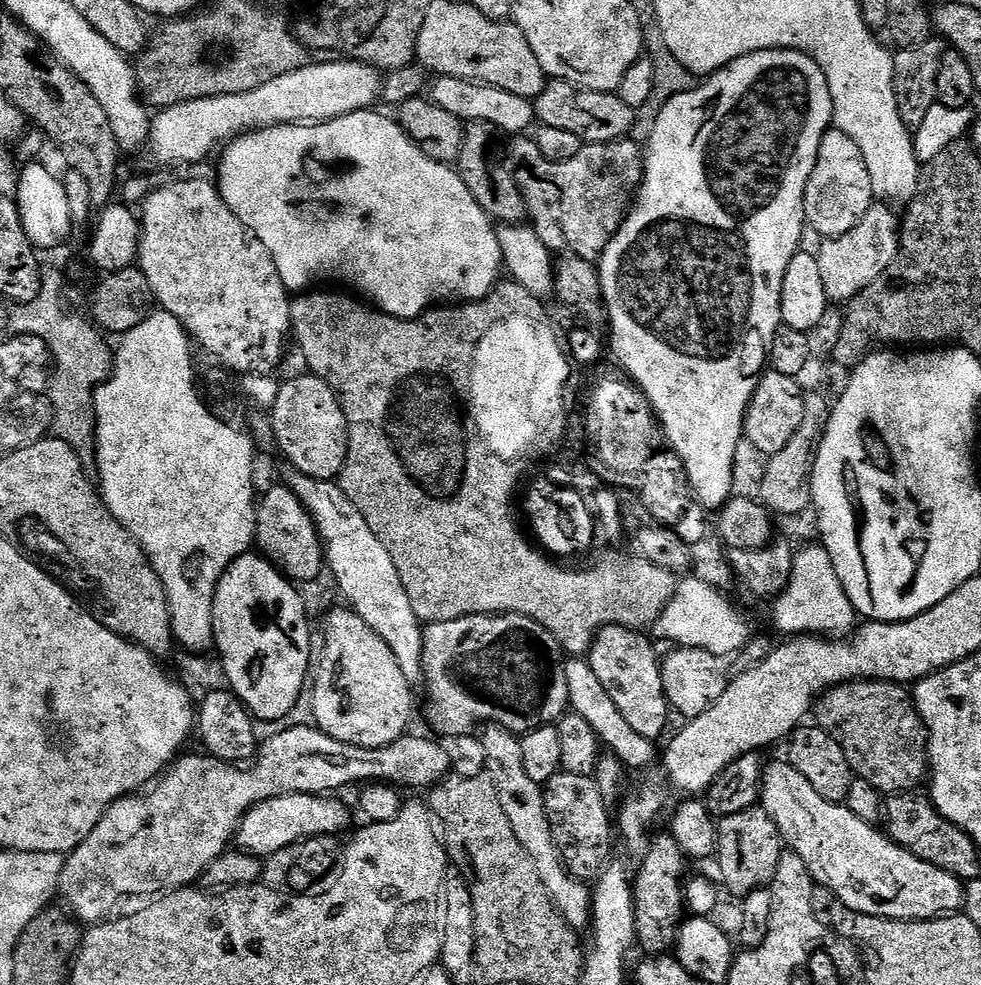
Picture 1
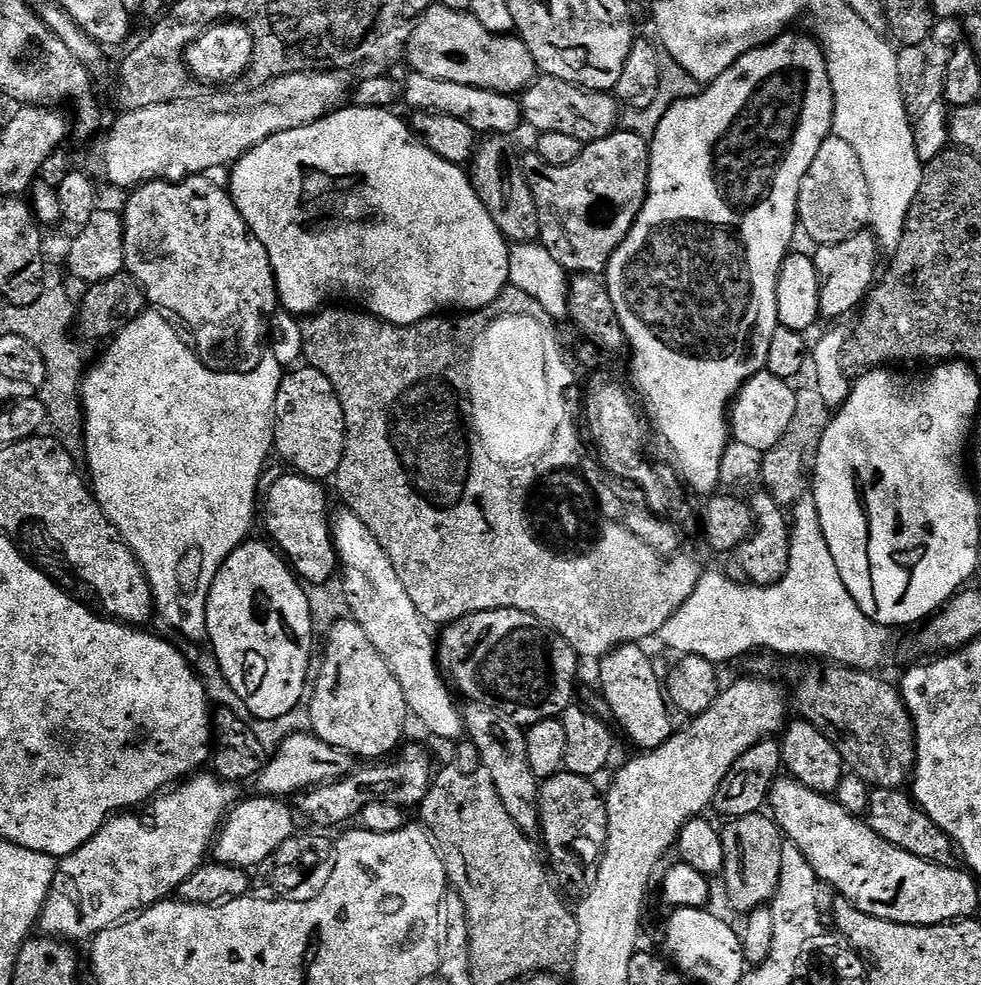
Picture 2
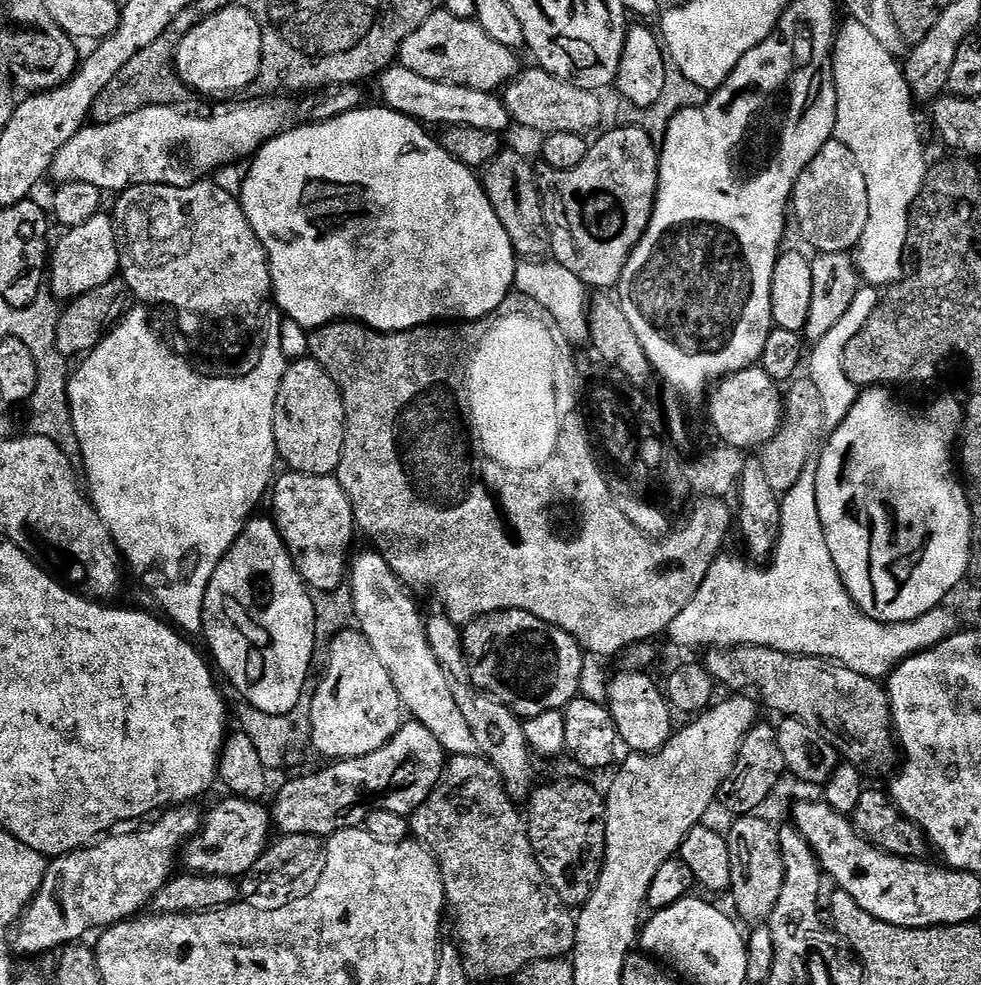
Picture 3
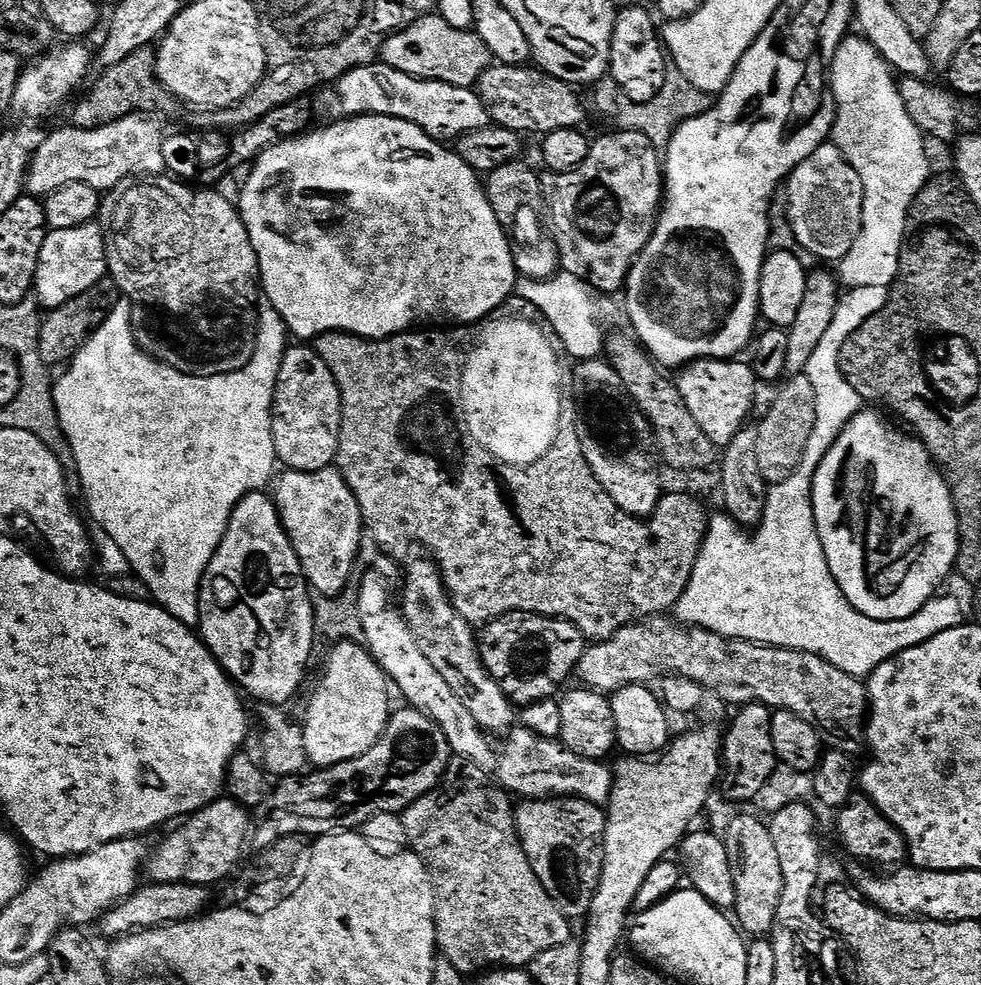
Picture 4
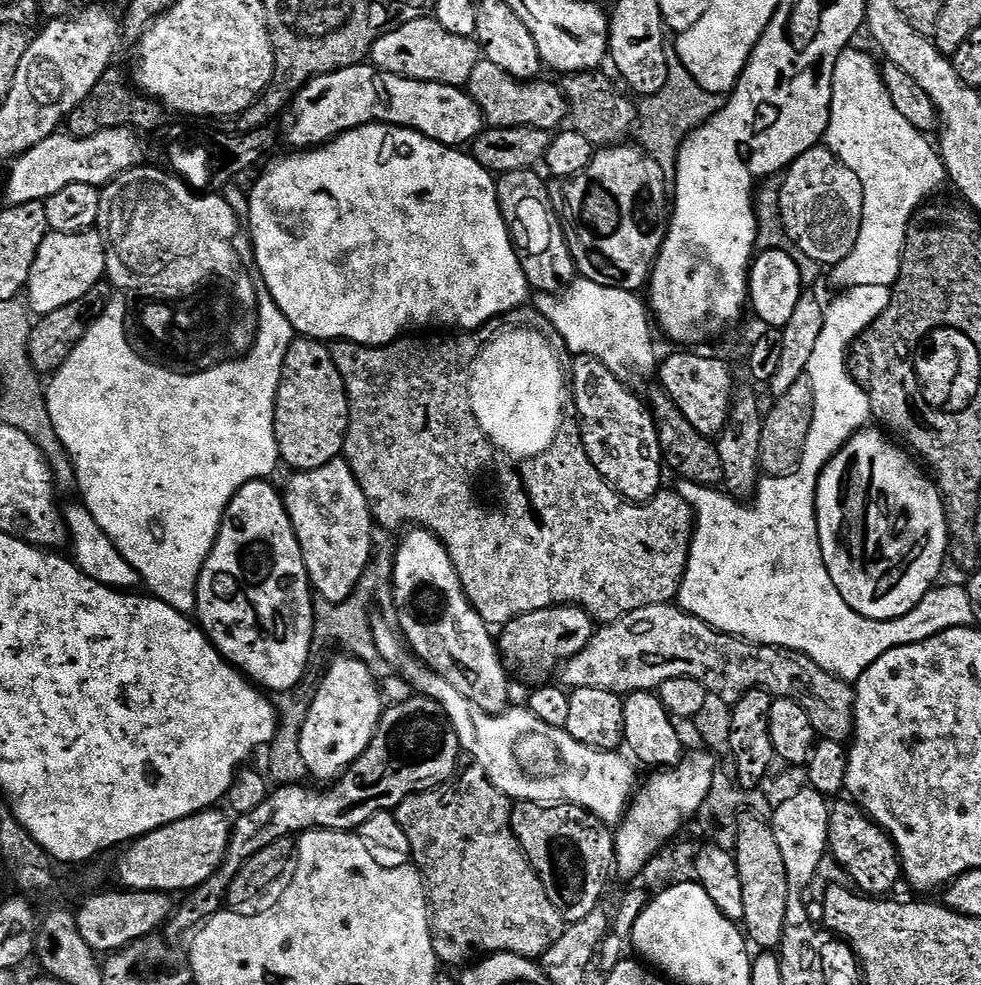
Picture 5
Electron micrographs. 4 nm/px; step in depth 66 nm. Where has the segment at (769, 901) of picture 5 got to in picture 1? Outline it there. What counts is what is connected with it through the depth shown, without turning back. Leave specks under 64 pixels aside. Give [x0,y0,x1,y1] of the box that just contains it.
[715,806,786,898]

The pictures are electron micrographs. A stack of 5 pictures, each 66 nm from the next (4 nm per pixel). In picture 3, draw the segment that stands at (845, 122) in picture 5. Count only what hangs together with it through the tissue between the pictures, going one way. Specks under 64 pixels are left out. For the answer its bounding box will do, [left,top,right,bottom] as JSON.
[832,18,930,286]

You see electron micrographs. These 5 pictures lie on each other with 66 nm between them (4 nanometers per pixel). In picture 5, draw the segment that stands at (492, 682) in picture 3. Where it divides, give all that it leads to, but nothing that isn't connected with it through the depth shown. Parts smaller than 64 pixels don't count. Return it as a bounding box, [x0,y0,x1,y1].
[498,608,594,676]

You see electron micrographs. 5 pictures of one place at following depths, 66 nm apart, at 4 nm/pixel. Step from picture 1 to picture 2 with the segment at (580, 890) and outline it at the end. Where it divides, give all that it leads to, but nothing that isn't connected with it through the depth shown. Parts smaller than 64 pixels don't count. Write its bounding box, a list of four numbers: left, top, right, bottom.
[462,703,540,833]

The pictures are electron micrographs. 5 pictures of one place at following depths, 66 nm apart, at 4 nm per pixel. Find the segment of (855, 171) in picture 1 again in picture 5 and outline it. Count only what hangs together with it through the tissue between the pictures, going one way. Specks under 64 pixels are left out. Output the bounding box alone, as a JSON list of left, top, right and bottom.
[780,146,864,266]

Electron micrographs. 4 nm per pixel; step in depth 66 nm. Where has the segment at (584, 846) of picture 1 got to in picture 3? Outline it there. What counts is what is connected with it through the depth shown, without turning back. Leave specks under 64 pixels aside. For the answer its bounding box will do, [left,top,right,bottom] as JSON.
[526,780,606,910]

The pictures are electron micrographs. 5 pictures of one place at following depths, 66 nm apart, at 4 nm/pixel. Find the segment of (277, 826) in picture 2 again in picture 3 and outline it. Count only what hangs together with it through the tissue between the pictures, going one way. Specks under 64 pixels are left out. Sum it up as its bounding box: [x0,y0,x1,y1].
[182,798,274,878]

